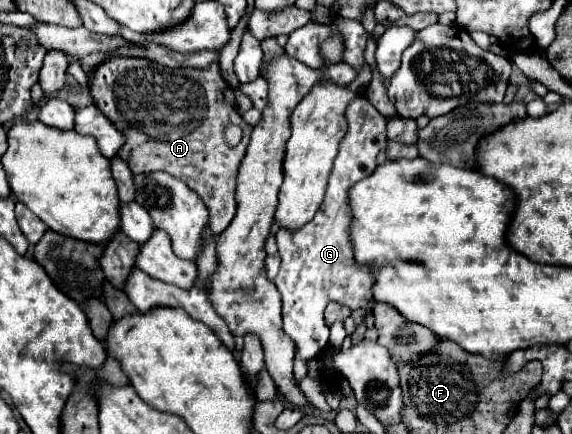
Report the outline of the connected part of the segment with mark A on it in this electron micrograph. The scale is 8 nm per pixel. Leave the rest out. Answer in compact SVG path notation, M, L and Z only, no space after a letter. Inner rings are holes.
M113 55L107 61L99 63L89 75L89 93L93 97L95 107L113 121L113 125L125 135L125 145L119 149L119 157L131 165L133 173L151 173L151 171L167 171L177 179L183 179L207 205L211 211L211 231L221 235L237 213L237 171L239 157L243 161L245 149L249 143L251 127L241 119L235 109L235 99L231 95L231 103L227 101L225 109L225 89L229 85L221 79L219 63L207 69L171 69L141 57L119 57ZM227 125L239 125L243 129L243 139L237 147L229 147L225 141Z

